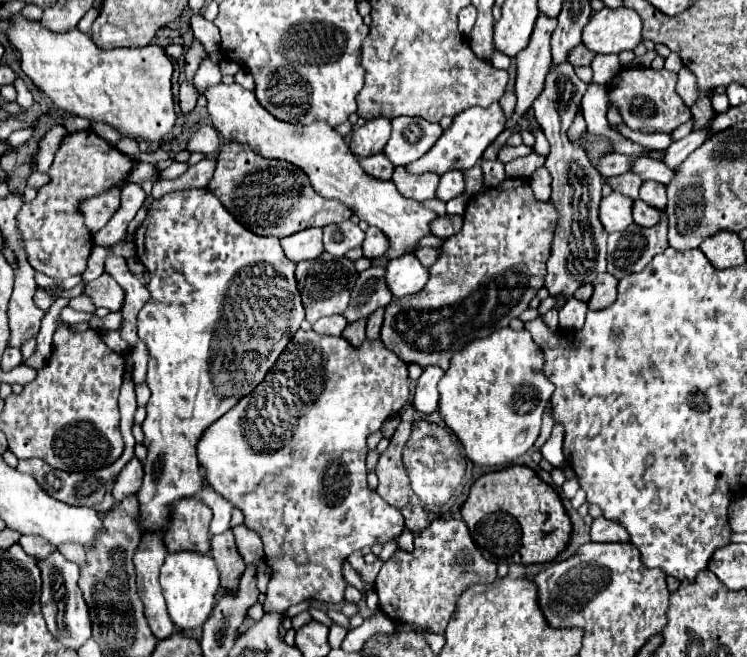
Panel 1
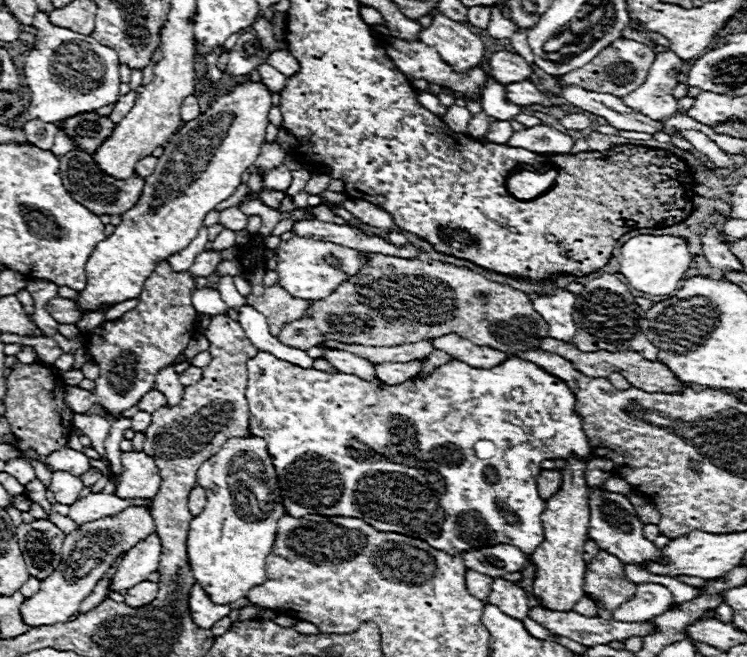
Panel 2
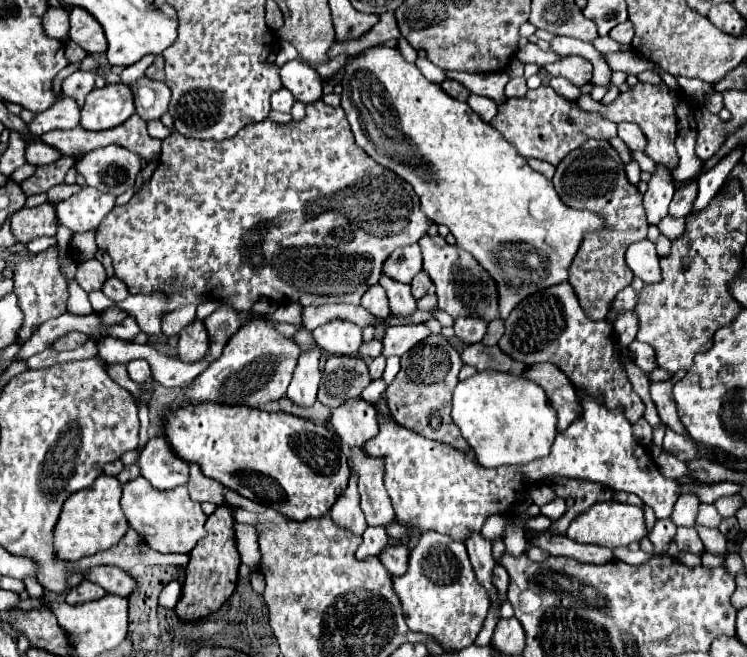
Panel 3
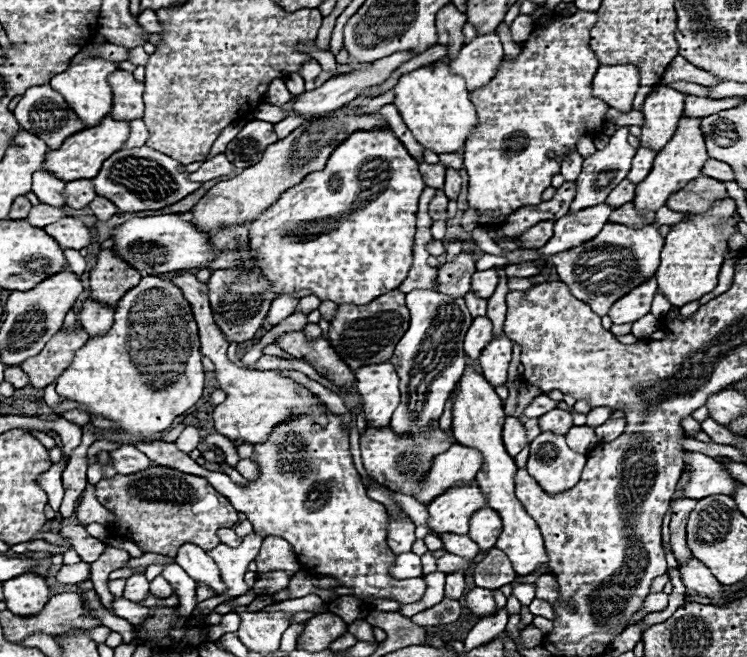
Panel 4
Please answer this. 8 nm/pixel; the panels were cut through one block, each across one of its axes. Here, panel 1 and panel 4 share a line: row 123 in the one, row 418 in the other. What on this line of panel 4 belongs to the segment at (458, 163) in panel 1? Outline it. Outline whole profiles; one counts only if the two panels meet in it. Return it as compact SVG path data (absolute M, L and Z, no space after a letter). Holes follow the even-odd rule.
M466 366L464 376L460 380L458 394L454 398L452 408L452 432L458 444L470 446L480 450L483 456L483 465L476 475L476 482L480 484L482 492L486 492L488 506L494 508L502 518L502 534L498 536L496 548L508 554L514 572L518 576L532 574L540 564L548 564L548 556L544 552L544 540L540 534L540 528L534 524L534 520L524 512L520 500L514 496L514 476L518 466L514 464L514 458L508 456L504 444L502 444L502 428L504 428L504 410L502 400L494 392L494 388L484 380L484 376L476 374L472 366Z

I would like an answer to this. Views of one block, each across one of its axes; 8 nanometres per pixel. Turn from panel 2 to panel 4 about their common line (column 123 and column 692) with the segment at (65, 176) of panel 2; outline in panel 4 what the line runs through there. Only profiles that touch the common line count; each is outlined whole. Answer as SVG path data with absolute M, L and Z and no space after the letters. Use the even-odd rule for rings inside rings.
M698 176L686 184L686 188L678 190L674 196L668 198L666 206L674 212L706 212L712 208L712 204L720 198L726 198L726 186L720 180Z

